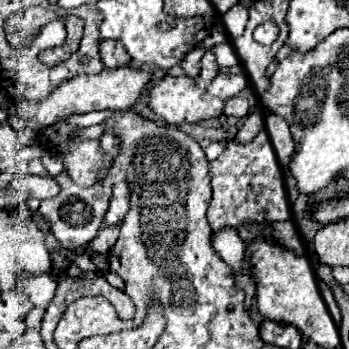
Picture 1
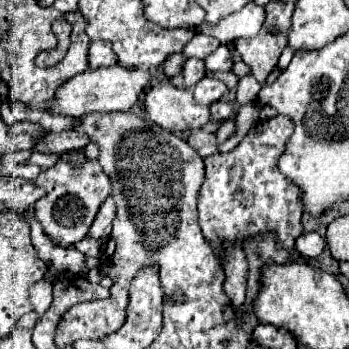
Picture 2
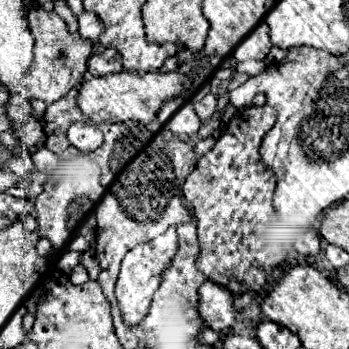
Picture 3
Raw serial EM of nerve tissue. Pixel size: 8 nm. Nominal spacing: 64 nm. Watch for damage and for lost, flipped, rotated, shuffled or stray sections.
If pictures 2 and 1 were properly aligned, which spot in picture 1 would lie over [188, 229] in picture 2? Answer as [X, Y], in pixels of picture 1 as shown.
[195, 227]

